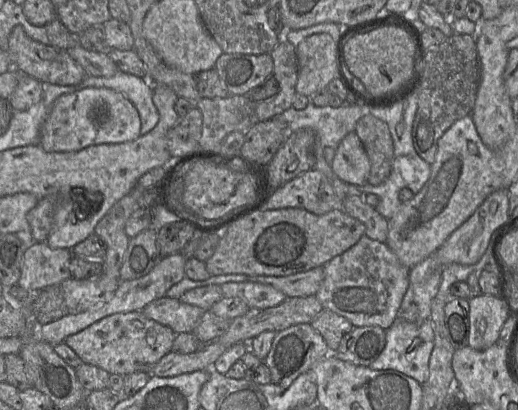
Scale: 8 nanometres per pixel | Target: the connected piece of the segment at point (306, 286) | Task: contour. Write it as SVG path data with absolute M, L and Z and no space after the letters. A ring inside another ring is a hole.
M324 267L283 277L247 275L247 282L270 285L288 297L308 297L315 295L324 279Z

